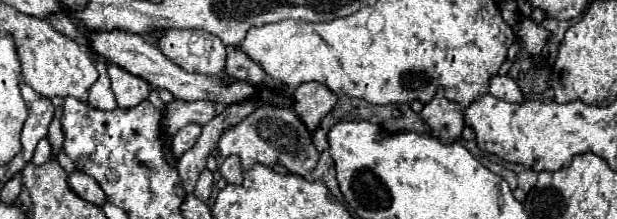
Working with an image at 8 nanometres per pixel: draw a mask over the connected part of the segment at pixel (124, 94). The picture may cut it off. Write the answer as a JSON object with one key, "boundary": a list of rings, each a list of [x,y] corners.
{"boundary":[[[108,66],[108,74],[110,74],[112,90],[116,94],[116,102],[120,108],[138,106],[138,102],[144,102],[152,90],[146,80],[132,76],[130,72],[126,72],[118,66]]]}

